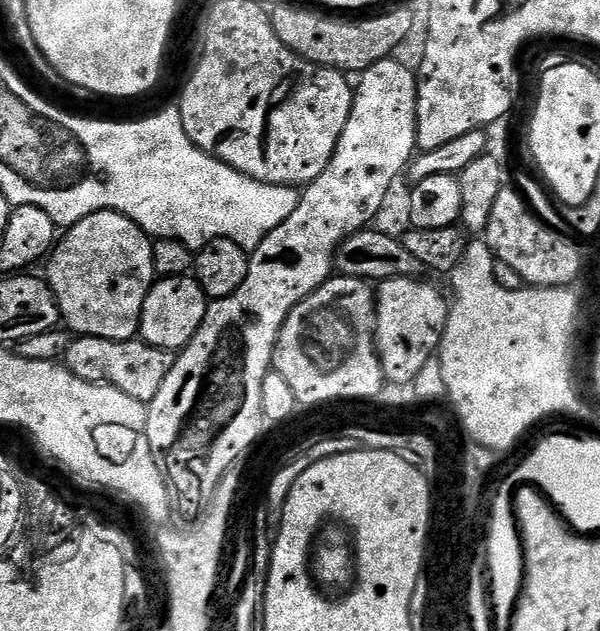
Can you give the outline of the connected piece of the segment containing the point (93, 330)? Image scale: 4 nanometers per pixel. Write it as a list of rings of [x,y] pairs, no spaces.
[[[99,211],[82,217],[63,232],[62,238],[47,260],[46,282],[56,295],[63,326],[77,336],[106,337],[110,341],[137,338],[142,317],[142,305],[158,276],[154,269],[153,240],[130,217],[117,211]]]

